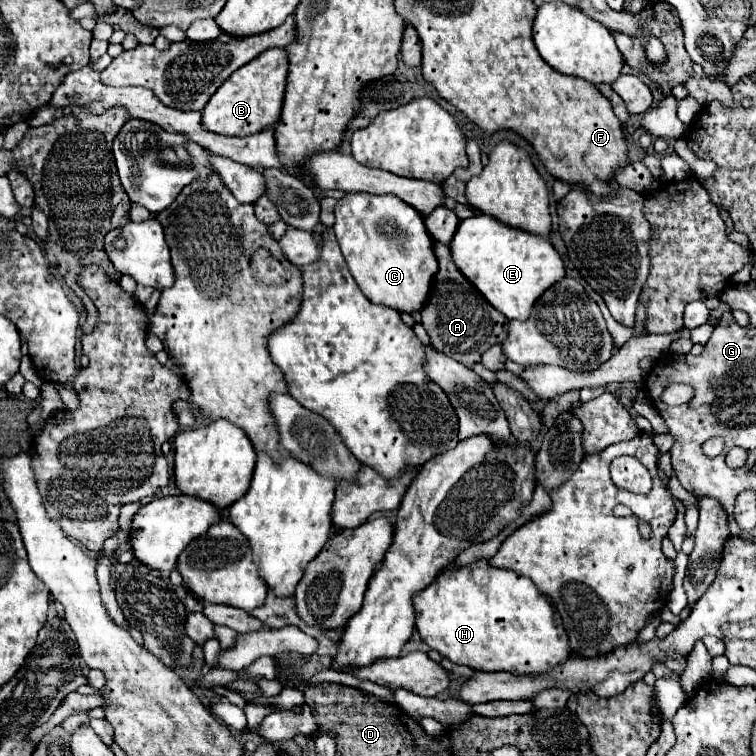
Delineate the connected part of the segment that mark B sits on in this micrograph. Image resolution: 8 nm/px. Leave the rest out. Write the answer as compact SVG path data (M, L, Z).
M285 49L263 51L253 63L237 69L225 85L217 89L217 95L209 99L201 111L201 125L211 133L229 137L247 137L265 127L275 127L283 107L283 95L287 85L287 53Z

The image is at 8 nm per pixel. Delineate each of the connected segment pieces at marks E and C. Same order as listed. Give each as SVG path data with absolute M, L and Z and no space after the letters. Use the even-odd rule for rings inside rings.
M481 213L459 223L449 249L457 269L461 269L481 295L507 319L525 321L537 297L565 277L565 265L549 241L539 235L511 229Z
M349 193L335 207L335 235L341 245L343 257L349 265L353 279L371 303L393 307L399 313L419 313L425 307L425 295L429 295L429 283L437 273L437 259L433 255L433 237L425 229L423 217L401 199L393 195L367 195Z

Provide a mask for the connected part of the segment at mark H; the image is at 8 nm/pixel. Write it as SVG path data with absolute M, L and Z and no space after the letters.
M479 559L471 565L463 565L463 567L457 567L457 565L449 565L445 571L441 571L441 575L437 575L437 579L425 587L423 591L419 591L417 595L413 595L413 605L415 605L415 615L417 615L417 621L415 621L415 627L421 635L421 639L435 651L439 651L443 657L447 657L449 661L457 663L457 665L467 665L475 671L507 671L507 673L515 673L515 675L541 675L541 673L547 673L551 671L553 667L565 663L571 655L569 651L569 639L563 631L563 625L561 625L561 619L559 615L553 611L551 603L547 601L545 595L541 595L535 587L535 583L529 579L529 577L523 577L523 575L517 575L515 571L509 571L509 569L497 569L497 567L491 567L489 561L485 559Z

